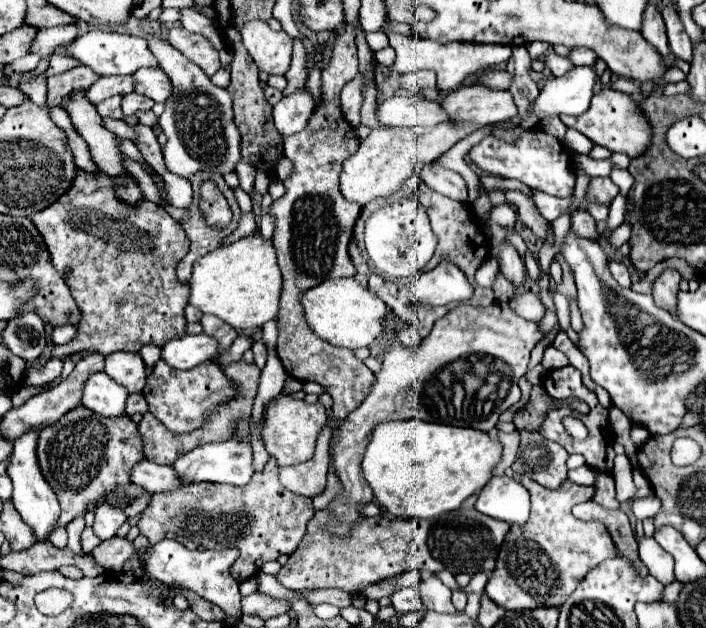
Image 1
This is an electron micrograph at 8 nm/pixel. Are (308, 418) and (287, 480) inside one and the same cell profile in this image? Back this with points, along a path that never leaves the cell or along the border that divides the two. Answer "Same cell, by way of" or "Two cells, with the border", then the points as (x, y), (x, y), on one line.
Two cells, with the border (279, 467), (295, 466), (308, 460), (311, 460), (312, 456), (314, 455), (318, 434), (322, 431), (322, 428), (327, 423)

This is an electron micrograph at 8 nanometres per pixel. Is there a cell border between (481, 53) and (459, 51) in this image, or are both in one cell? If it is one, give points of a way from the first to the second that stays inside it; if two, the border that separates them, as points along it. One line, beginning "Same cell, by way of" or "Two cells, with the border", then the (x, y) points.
Same cell, by way of (470, 54)

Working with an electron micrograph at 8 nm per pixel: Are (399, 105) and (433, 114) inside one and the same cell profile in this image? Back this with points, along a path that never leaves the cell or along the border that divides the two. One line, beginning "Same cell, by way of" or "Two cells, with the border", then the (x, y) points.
Same cell, by way of (421, 118)

